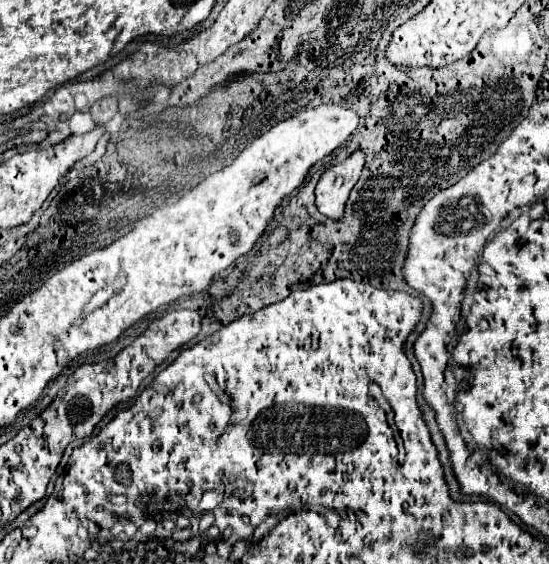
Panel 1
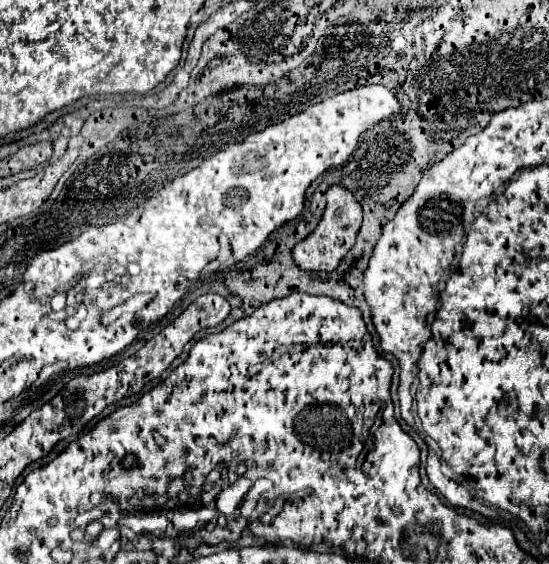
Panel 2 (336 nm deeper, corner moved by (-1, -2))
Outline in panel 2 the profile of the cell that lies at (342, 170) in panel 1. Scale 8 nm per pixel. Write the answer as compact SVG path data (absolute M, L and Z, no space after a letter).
M334 184L326 192L326 198L328 198L328 204L326 204L326 210L324 210L320 224L302 244L296 244L296 248L294 248L294 260L304 270L328 270L328 272L332 272L338 266L340 258L354 246L356 234L358 234L360 224L362 224L362 206L354 198L354 194L348 192L348 188Z

